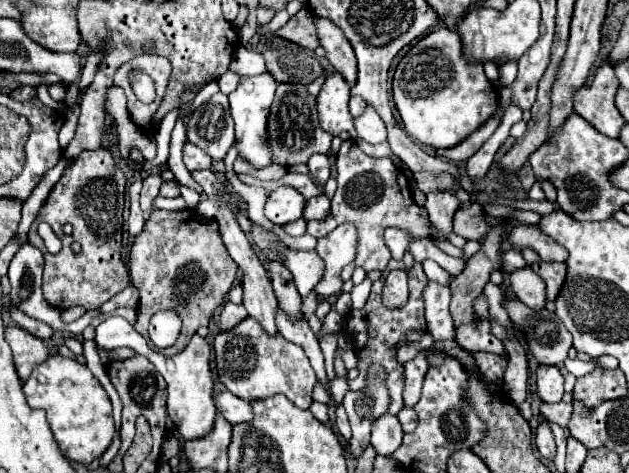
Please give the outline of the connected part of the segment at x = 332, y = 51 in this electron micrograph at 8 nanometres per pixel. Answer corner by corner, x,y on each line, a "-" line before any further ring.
315,17
315,27
319,43
325,49
325,57
335,67
335,71
339,71
345,77
349,87
353,87
357,81
357,69
355,69
355,53
351,49
351,43
347,41
347,37
343,37
343,31
327,19

